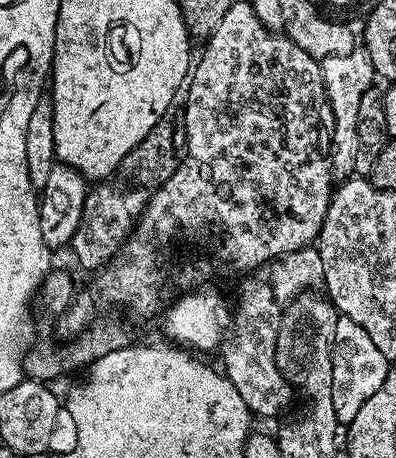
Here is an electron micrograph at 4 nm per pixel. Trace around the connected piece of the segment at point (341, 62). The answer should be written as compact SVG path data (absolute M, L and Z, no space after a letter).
M357 46L350 54L338 54L320 61L322 78L334 114L332 131L332 174L336 178L348 178L355 173L354 158L358 158L358 106L362 103L362 94L374 87L376 71L363 46Z

